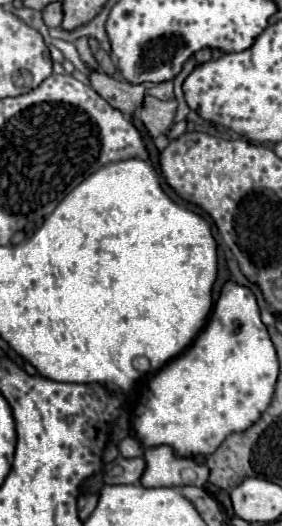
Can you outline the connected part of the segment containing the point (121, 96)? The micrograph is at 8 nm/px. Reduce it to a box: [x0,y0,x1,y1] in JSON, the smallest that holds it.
[88,71,146,115]

